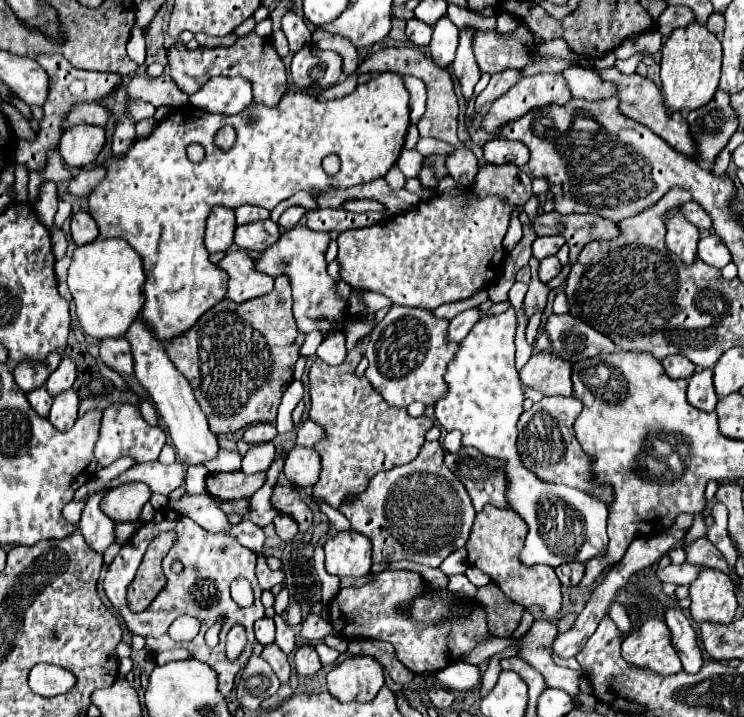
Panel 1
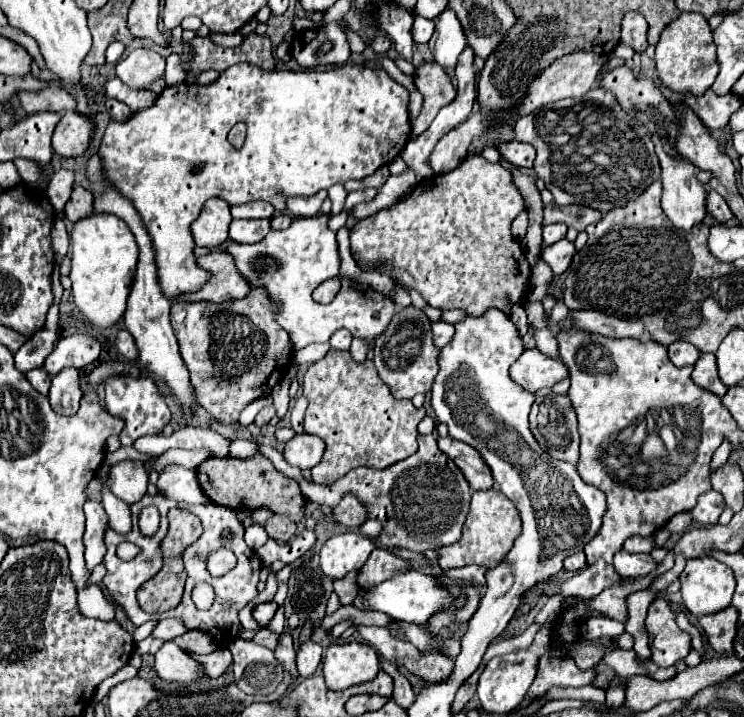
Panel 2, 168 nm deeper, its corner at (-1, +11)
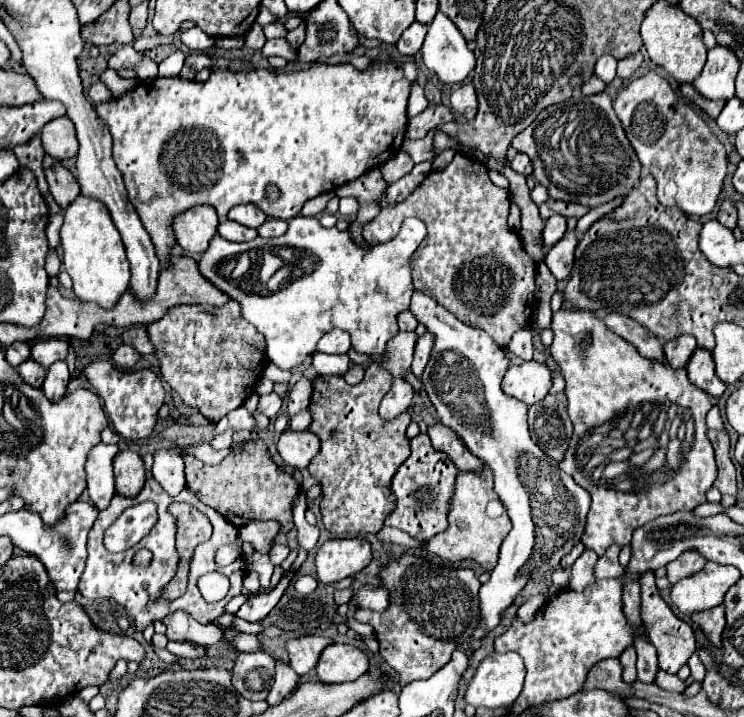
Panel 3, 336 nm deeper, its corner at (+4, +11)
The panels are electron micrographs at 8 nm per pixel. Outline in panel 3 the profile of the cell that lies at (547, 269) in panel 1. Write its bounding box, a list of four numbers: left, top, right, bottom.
[545,231,577,279]

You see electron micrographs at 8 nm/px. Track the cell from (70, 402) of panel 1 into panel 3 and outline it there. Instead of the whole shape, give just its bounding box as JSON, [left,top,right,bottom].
[43,361,69,401]

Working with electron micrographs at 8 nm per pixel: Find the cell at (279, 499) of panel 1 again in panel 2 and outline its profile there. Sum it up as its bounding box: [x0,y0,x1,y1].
[196,453,306,523]

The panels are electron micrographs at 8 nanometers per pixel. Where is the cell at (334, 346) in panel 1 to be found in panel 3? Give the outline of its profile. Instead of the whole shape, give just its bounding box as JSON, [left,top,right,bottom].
[315,329,351,353]

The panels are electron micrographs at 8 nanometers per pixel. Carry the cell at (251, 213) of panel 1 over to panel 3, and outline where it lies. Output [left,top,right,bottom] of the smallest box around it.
[227,205,267,229]

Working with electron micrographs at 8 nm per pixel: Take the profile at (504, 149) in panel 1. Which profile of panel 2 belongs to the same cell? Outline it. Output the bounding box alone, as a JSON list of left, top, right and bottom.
[500,141,534,167]

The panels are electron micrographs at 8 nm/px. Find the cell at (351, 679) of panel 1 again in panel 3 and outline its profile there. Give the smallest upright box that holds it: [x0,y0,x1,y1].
[315,643,369,683]

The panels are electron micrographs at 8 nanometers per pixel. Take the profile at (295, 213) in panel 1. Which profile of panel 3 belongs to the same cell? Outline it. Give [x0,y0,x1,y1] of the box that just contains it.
[259,219,287,237]

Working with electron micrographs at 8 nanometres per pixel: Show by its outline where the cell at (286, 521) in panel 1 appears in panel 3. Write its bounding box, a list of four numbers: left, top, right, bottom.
[239,521,279,553]

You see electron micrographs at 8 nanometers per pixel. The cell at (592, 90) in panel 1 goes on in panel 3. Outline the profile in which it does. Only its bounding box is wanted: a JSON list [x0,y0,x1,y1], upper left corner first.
[613,71,727,219]

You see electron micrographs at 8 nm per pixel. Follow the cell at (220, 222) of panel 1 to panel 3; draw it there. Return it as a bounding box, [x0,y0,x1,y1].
[173,205,219,253]

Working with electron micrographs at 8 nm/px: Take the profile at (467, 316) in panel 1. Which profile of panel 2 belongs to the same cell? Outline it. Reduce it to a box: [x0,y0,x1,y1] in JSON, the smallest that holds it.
[432,321,452,349]

